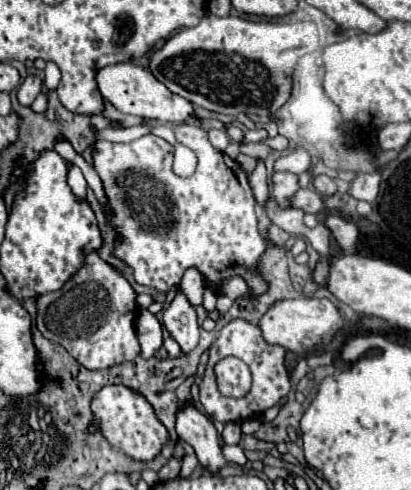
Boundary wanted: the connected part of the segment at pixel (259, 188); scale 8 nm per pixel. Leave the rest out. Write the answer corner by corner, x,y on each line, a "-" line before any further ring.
260,159
256,169
252,171
252,175
248,177
250,179
250,187
254,191
254,197
256,197
256,203
258,205
266,205
268,197
270,197
270,191
268,191
268,183
266,183
266,167
264,167
264,161

